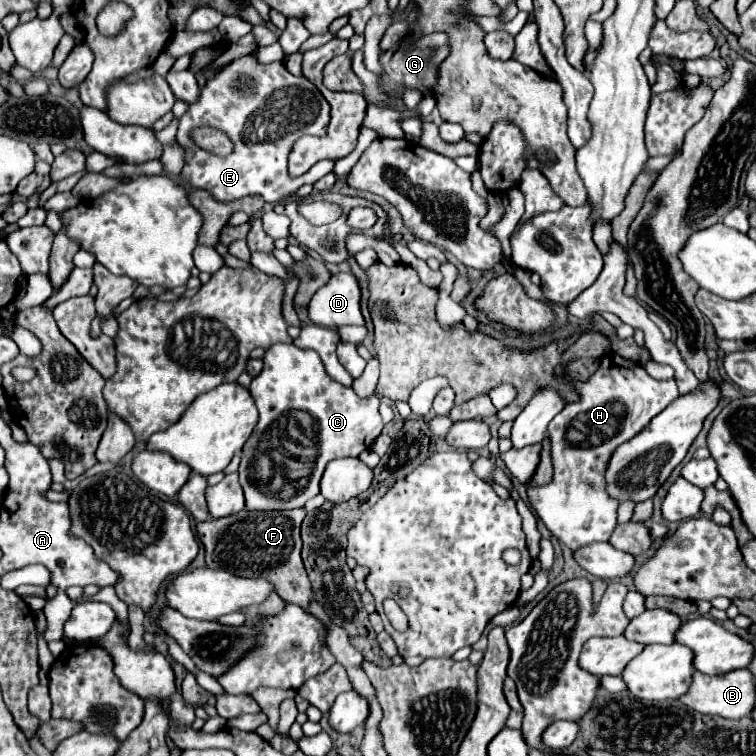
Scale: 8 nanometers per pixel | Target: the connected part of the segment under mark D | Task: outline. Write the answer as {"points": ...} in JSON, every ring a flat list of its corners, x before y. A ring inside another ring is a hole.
{"points":[[334,274,330,282,316,290,308,304,308,316,318,326,338,328,346,324,364,324,364,316,360,312,360,286,356,276,352,274]]}

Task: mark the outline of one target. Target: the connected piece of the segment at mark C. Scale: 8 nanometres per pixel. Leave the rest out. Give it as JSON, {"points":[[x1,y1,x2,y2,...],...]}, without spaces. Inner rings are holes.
{"points":[[274,344,272,348,268,348,264,356,264,370,252,380,248,390,260,412,258,424,242,448,242,462,238,468,248,510,302,508,306,500,318,494,320,476,330,460,344,456,360,456,360,452,370,448,370,444,380,436,384,428,382,418,378,414,378,394,368,398,356,396,352,388,338,384,334,378,326,374,324,364,320,356,316,356,316,352,296,348,294,344],[270,430,298,430,290,432,290,436,282,440,282,448,292,458,314,458,310,478,304,486,294,486,294,492,272,494,270,486,266,486,270,478,260,480,258,476,254,476,254,460,260,452,258,444,266,444,266,434]]}

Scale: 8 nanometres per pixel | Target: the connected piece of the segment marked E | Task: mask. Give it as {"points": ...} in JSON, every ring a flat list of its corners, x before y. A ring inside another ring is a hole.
{"points":[[250,54,242,56,234,62,230,62,228,66,224,66,220,72,216,72,214,78,202,88,200,100,190,104,188,112,180,118,176,138,186,148,186,166,182,168,180,178,182,178,182,182,188,182,190,186,208,190,220,202,230,202,230,200,236,200,236,198,242,198,248,194,258,194,266,202,278,202,280,198,288,196,290,192,298,190,305,184,313,185,321,177,332,172,335,161,321,160,301,176,295,178,288,176,288,154,292,150,292,144,304,134,324,136,328,122,330,122,330,106,328,106,326,98,320,94,320,90,314,84,310,84,308,78,292,76,282,62,260,64],[202,126,210,126,210,128,224,132,232,140,234,150,228,156,216,156,212,152,206,152,204,148,200,148,194,142,194,138,190,136,190,132,194,128,202,128]]}

